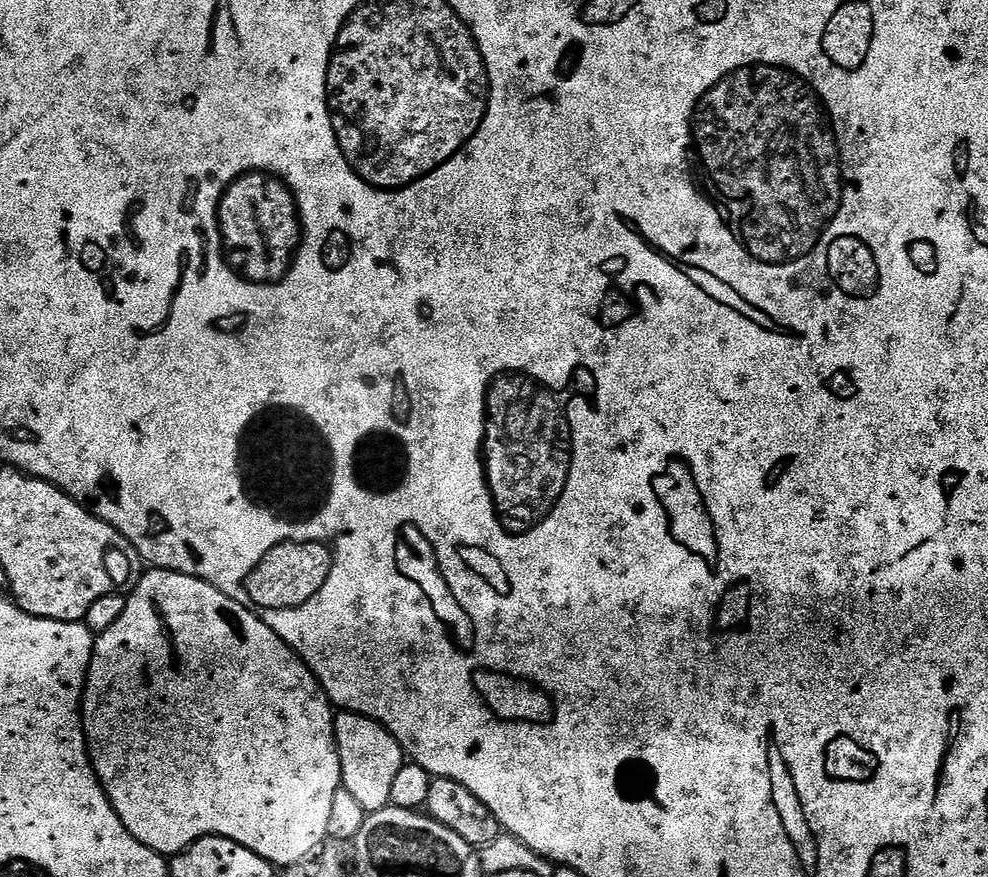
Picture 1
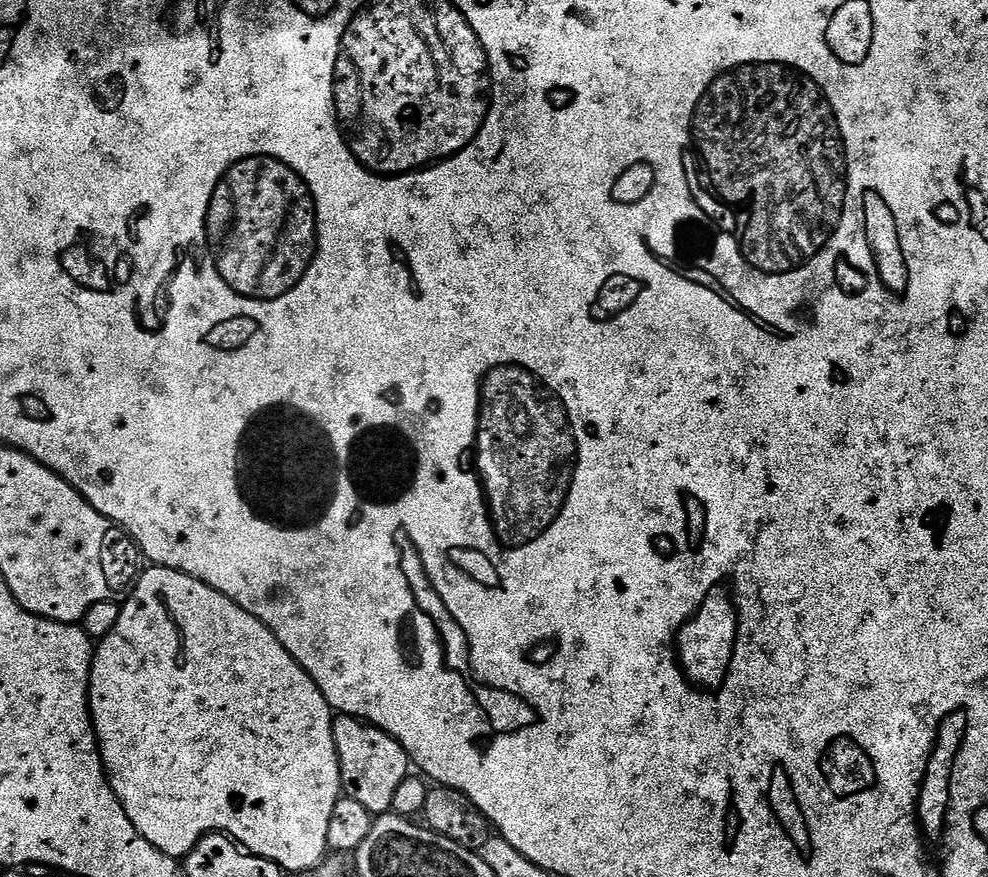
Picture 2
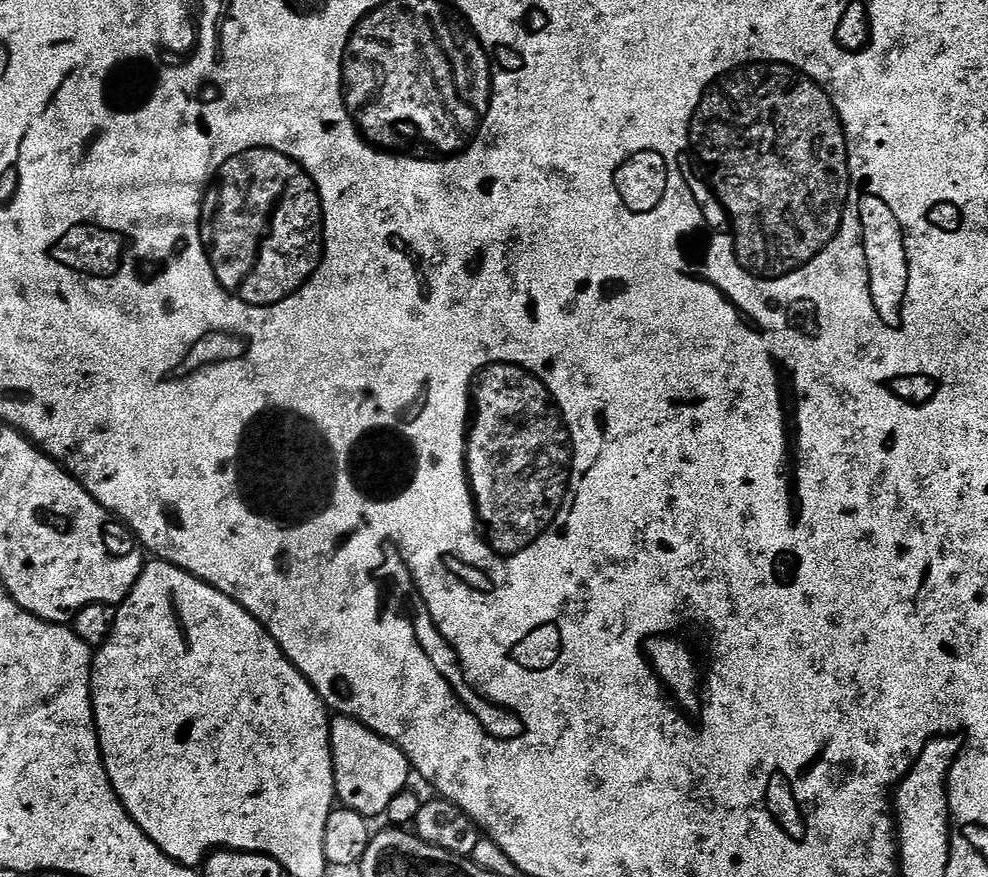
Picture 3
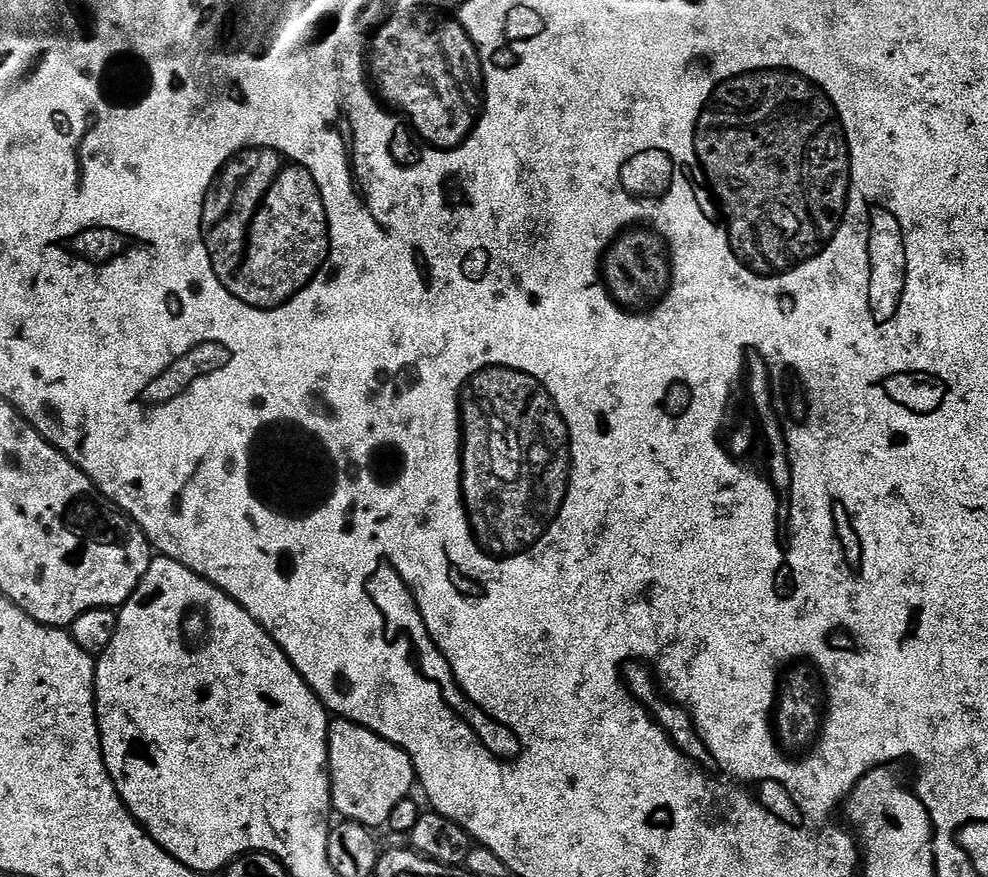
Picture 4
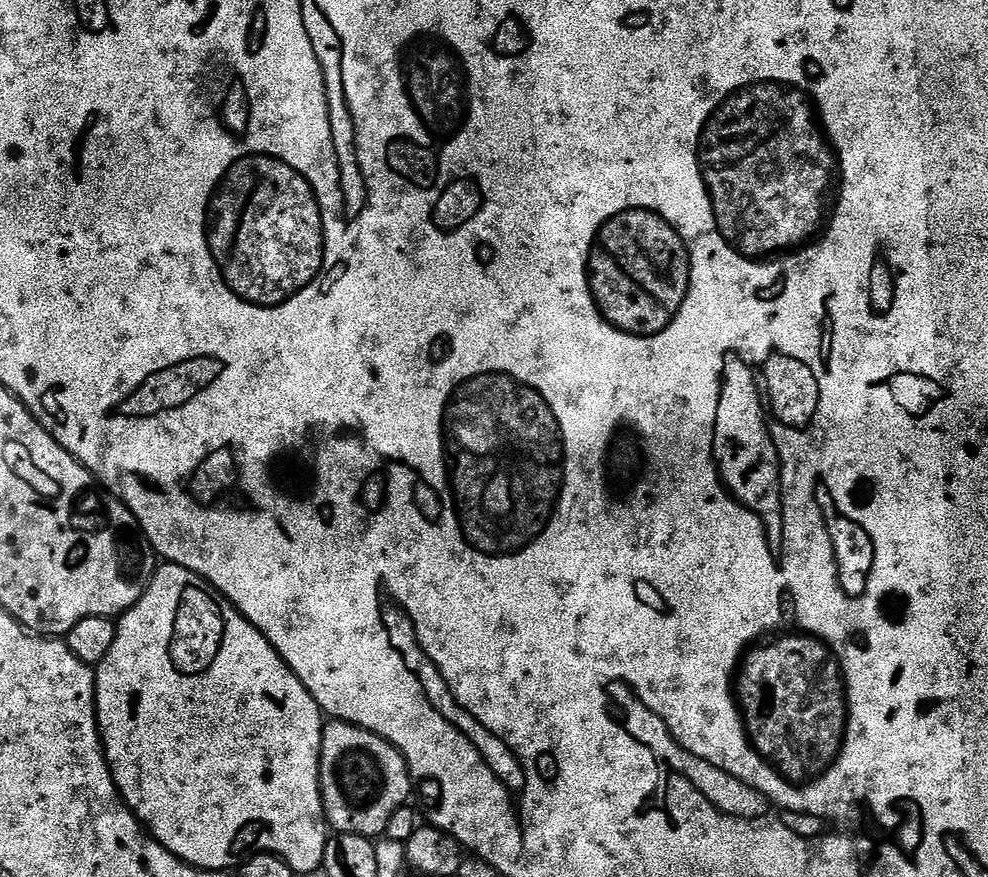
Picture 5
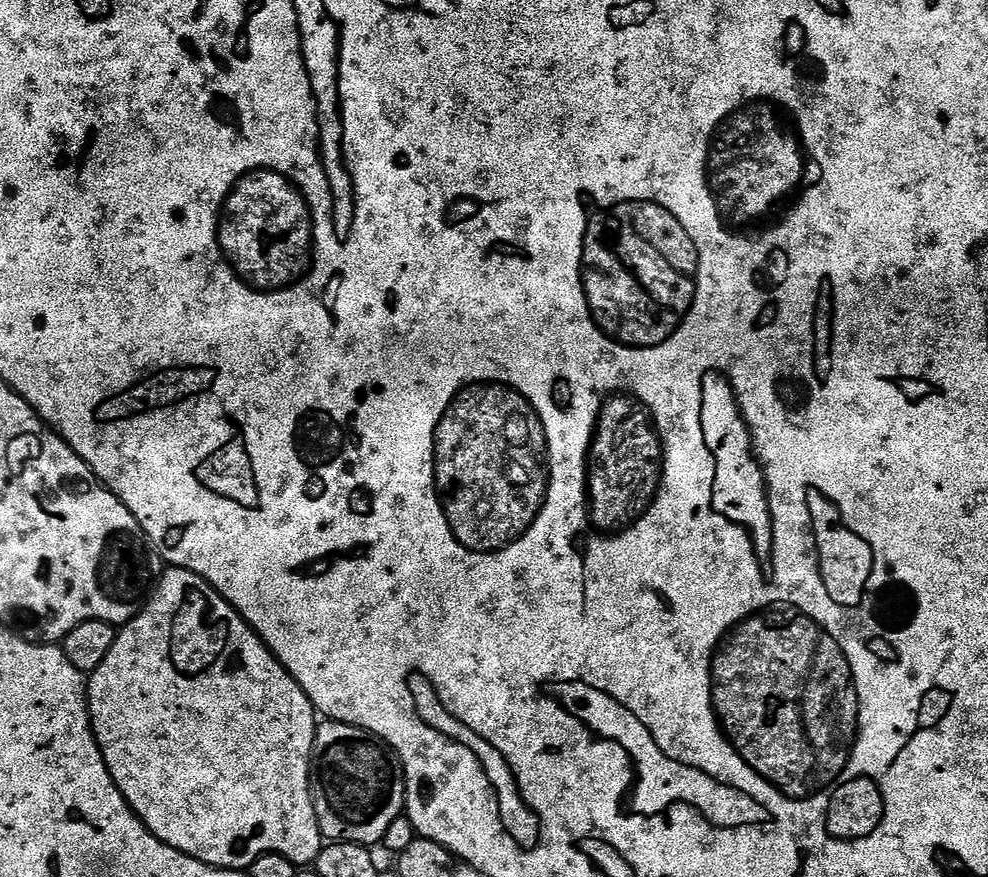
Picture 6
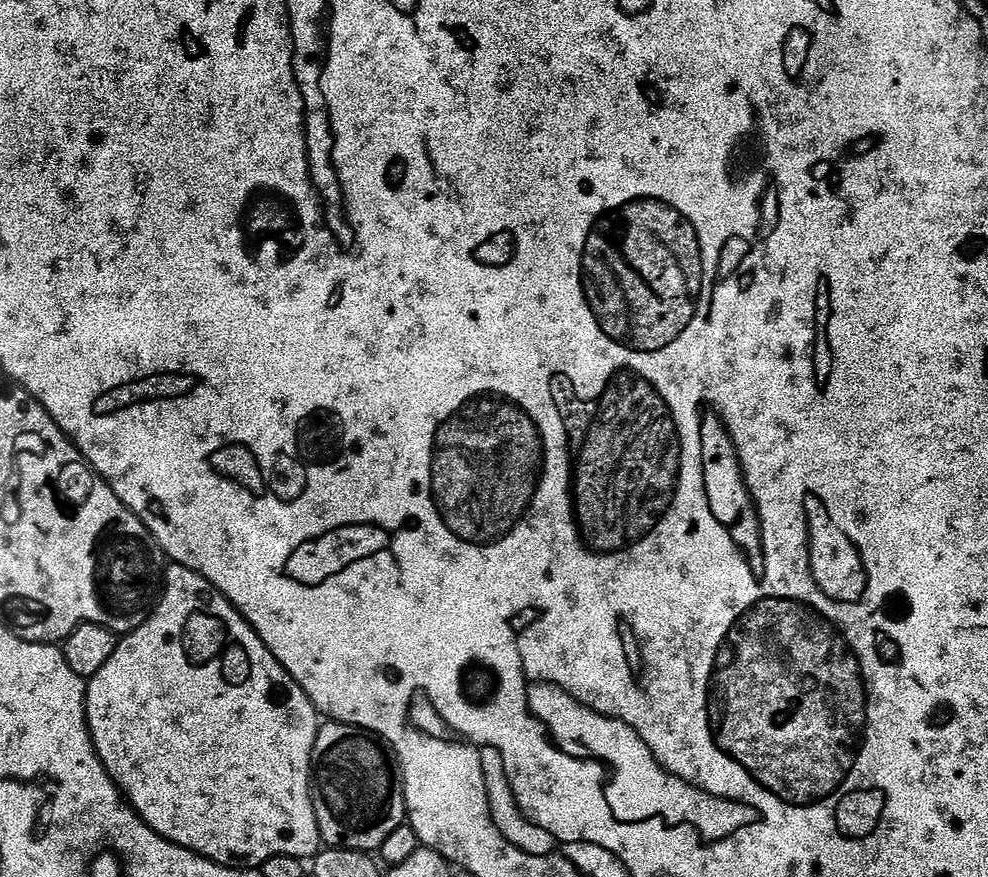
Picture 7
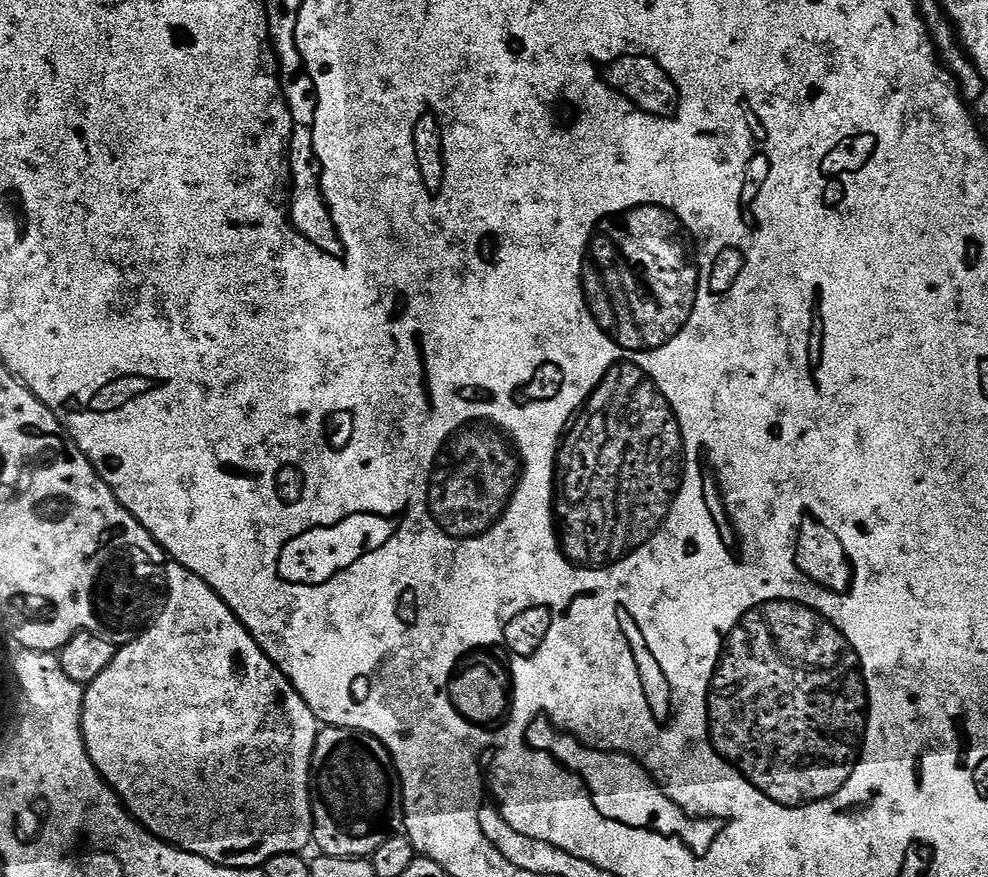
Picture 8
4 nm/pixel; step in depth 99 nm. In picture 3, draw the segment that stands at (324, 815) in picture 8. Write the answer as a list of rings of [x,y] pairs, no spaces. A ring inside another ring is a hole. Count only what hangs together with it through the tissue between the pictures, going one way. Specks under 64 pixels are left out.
[[[337,715],[331,725],[330,742],[337,801],[363,816],[383,817],[390,801],[409,787],[410,765],[407,758],[402,750],[398,750],[398,746],[348,716]]]

